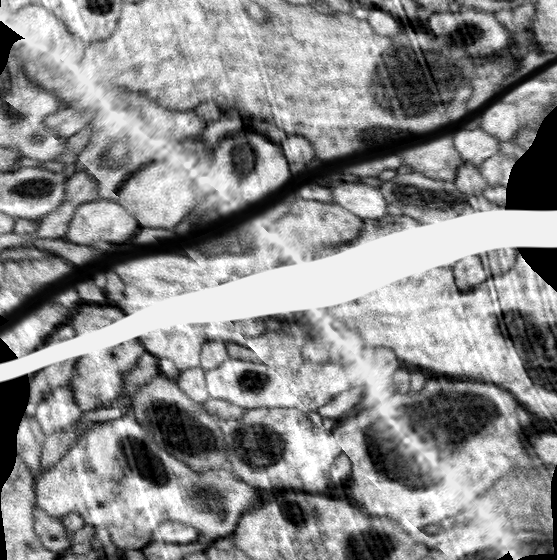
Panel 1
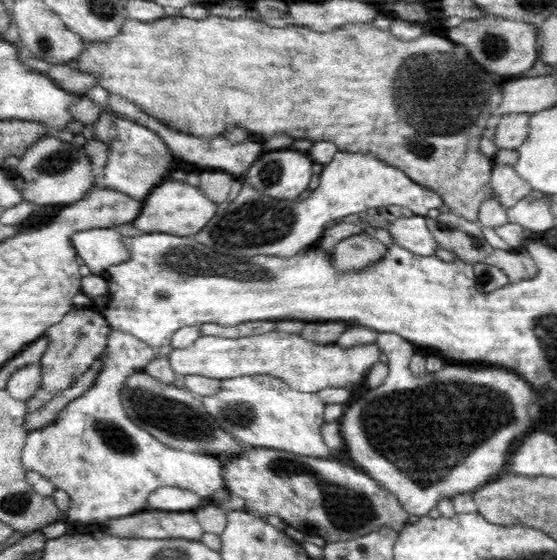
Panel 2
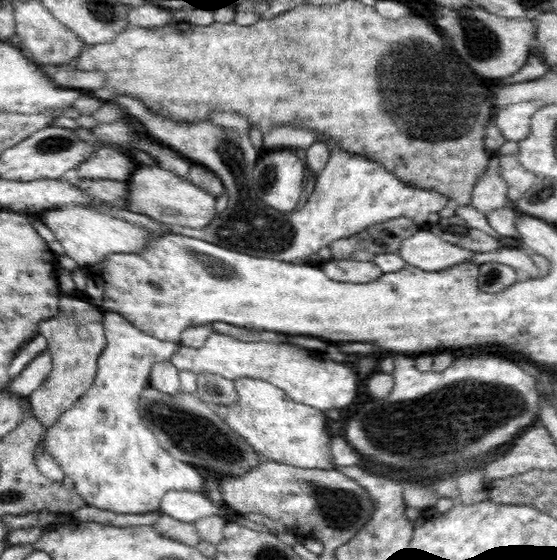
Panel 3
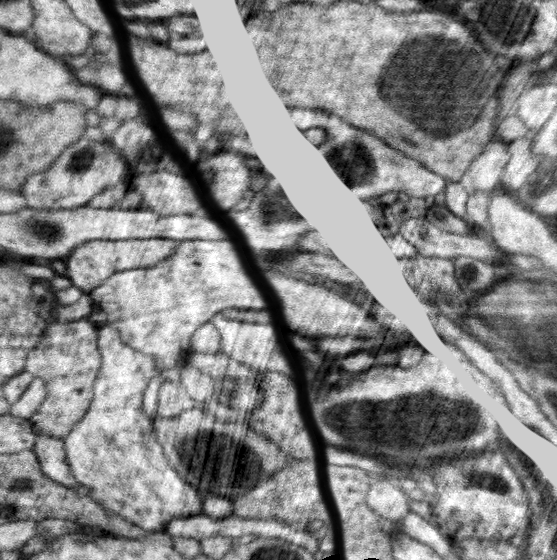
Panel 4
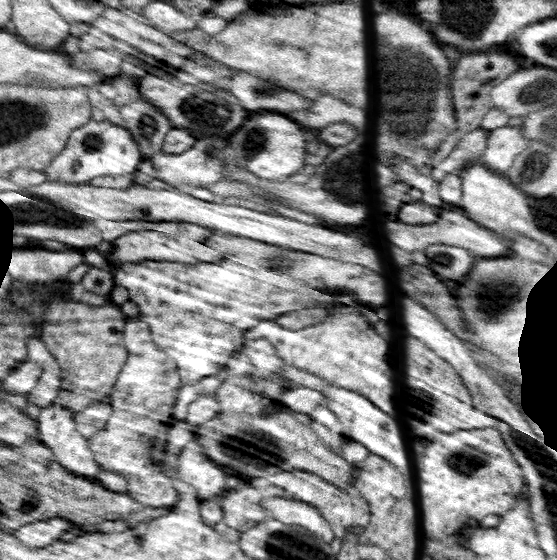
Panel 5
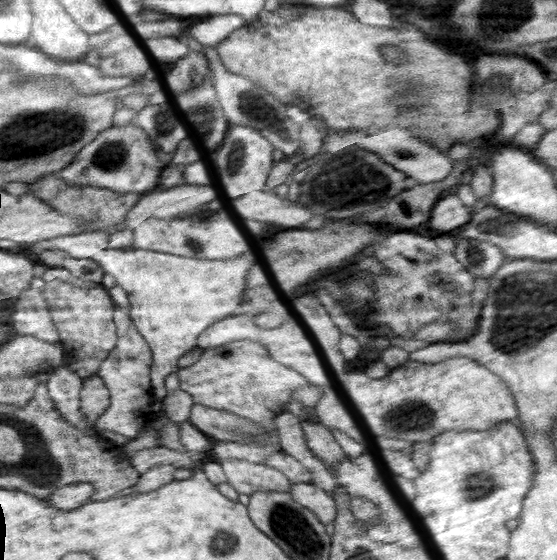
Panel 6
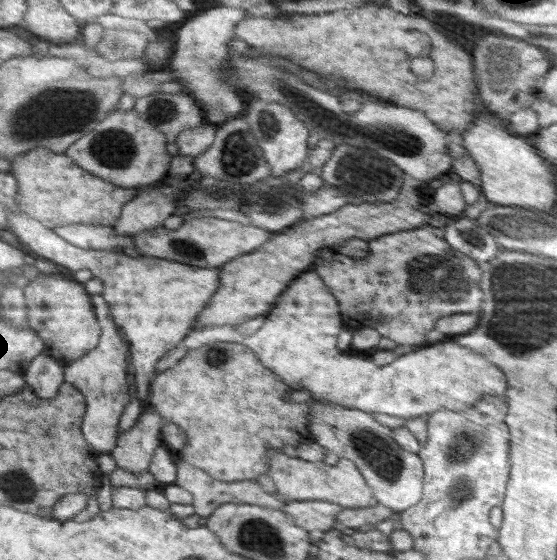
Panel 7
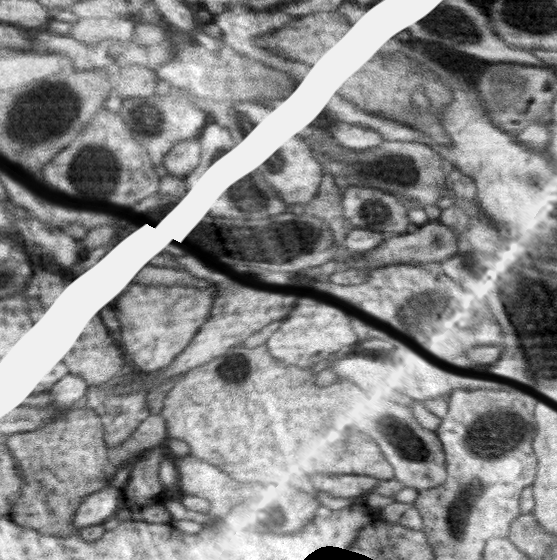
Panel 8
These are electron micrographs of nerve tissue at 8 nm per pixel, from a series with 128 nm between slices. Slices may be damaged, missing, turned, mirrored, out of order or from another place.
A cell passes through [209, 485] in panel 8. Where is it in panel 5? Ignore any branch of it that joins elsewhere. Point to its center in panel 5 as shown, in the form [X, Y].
[243, 504]

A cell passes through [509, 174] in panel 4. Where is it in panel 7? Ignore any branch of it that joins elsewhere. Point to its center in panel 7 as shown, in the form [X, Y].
[554, 144]

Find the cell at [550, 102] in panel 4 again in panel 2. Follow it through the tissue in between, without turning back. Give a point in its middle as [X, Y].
[512, 131]

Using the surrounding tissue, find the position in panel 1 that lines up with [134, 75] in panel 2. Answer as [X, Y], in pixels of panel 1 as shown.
[125, 56]

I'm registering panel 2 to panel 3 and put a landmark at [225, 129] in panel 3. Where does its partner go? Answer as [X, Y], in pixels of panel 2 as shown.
[229, 125]

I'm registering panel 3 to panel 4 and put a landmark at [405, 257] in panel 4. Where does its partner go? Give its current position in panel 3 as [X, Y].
[411, 272]

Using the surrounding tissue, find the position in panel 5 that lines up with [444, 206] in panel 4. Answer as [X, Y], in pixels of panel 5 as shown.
[418, 207]

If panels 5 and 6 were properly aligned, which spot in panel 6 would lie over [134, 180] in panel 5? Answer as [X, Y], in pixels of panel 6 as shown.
[141, 193]

